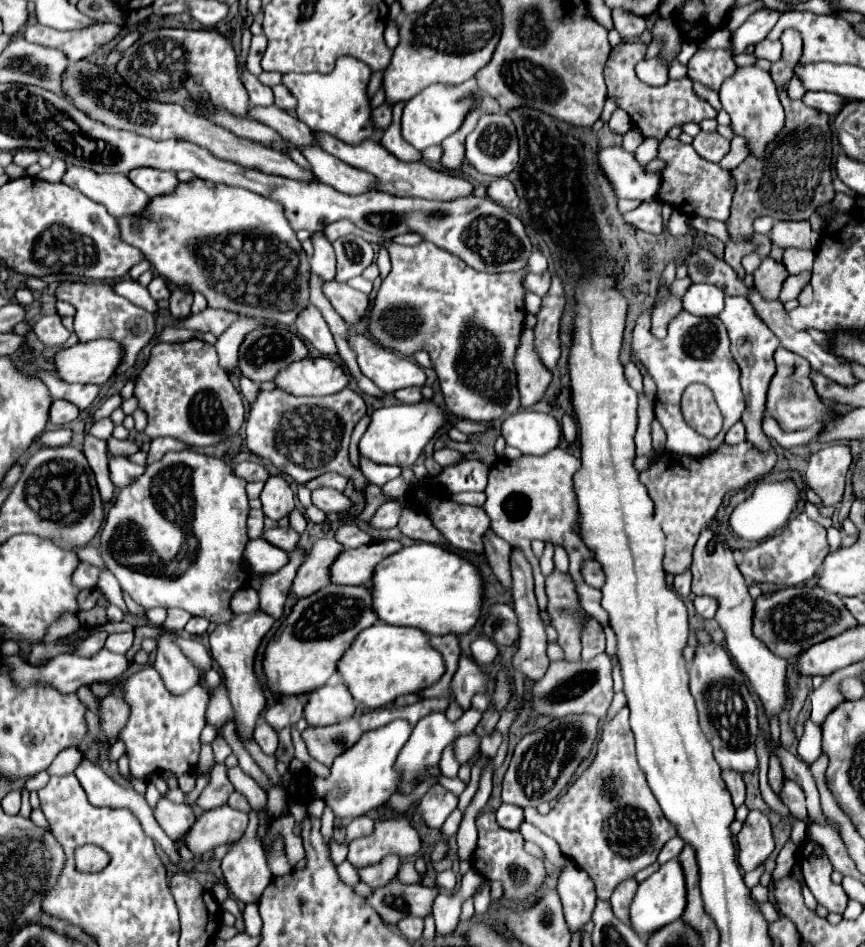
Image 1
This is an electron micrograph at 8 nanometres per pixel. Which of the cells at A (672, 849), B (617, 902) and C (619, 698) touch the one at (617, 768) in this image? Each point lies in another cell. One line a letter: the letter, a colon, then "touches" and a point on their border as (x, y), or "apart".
A: touches (663, 846)
B: touches (618, 886)
C: touches (615, 714)

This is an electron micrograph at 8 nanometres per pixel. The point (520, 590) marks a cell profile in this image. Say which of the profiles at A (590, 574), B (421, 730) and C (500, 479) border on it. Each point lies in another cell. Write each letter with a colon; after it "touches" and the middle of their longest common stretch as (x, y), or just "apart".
A: apart
B: apart
C: touches (532, 574)

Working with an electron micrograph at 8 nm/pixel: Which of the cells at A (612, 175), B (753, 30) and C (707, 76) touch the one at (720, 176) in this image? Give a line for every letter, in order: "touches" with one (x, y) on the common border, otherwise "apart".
A: touches (659, 184)
B: apart
C: apart

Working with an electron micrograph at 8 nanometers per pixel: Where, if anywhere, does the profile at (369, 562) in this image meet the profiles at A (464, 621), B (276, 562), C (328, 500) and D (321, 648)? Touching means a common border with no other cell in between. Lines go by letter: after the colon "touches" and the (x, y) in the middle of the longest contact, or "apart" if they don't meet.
A: touches (381, 561)
B: apart
C: apart
D: touches (350, 584)

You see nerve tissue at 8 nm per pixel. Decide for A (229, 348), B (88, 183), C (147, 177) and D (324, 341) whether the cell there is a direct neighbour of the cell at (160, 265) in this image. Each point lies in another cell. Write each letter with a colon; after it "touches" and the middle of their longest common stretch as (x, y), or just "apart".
A: touches (255, 317)
B: touches (135, 213)
C: touches (165, 191)
D: touches (297, 314)

